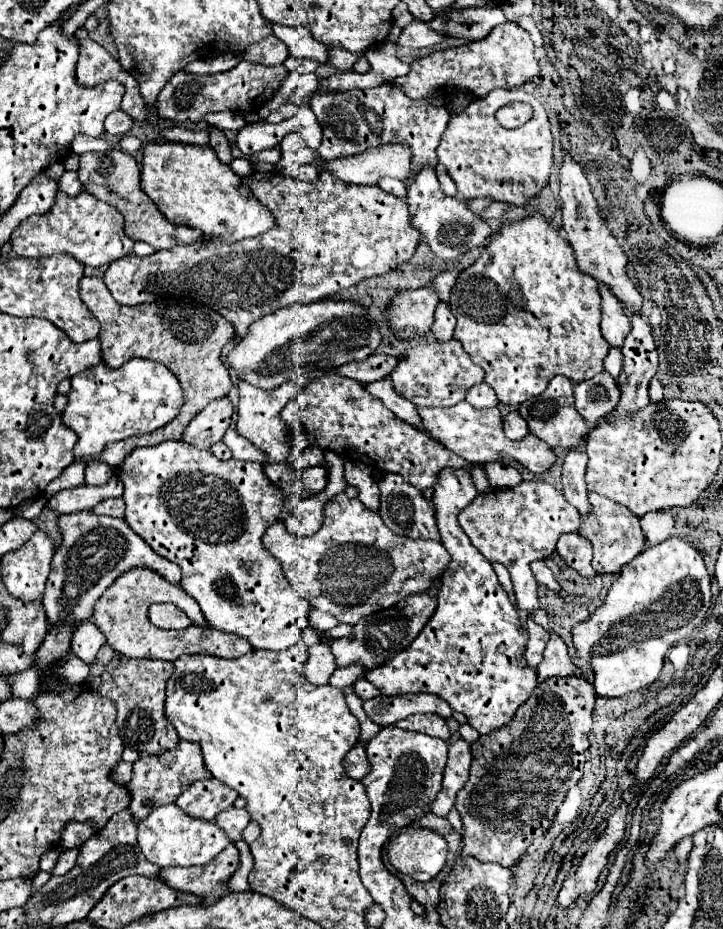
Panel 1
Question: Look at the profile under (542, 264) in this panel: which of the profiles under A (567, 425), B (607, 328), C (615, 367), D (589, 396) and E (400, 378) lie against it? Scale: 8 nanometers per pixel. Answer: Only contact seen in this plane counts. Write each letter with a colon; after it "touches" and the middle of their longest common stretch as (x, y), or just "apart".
A: touches (546, 387)
B: touches (600, 317)
C: touches (604, 358)
D: touches (589, 377)
E: touches (470, 357)

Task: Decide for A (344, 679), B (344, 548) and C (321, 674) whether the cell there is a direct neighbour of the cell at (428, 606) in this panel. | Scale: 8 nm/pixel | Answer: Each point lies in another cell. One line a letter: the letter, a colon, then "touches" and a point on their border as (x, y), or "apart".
A: touches (353, 663)
B: touches (402, 598)
C: touches (332, 652)

